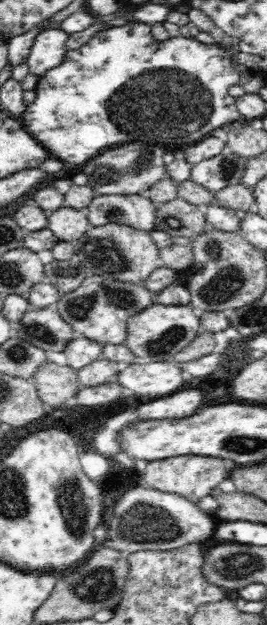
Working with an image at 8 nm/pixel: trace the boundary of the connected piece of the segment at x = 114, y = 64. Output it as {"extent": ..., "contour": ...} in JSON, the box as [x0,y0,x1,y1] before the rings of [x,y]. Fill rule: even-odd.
{"extent":[20,22,243,165],"contour":[[[128,22],[126,25],[111,27],[105,30],[100,30],[90,40],[78,49],[67,51],[64,54],[64,59],[60,65],[54,66],[47,72],[39,76],[38,85],[34,87],[36,98],[28,107],[27,110],[20,116],[21,122],[34,140],[40,142],[50,157],[54,157],[61,161],[64,165],[80,165],[86,163],[92,157],[102,153],[104,150],[115,146],[120,146],[120,143],[133,144],[151,144],[166,143],[166,145],[178,145],[178,141],[186,141],[190,139],[190,143],[195,144],[201,139],[207,138],[212,134],[220,134],[220,130],[224,125],[229,125],[243,119],[241,113],[237,110],[235,97],[230,94],[230,88],[240,82],[240,72],[238,66],[233,61],[233,57],[218,44],[202,43],[196,38],[188,38],[184,36],[174,36],[166,40],[159,41],[154,38],[150,30],[150,25],[142,22]],[[178,129],[184,129],[184,135],[178,135]]]}

